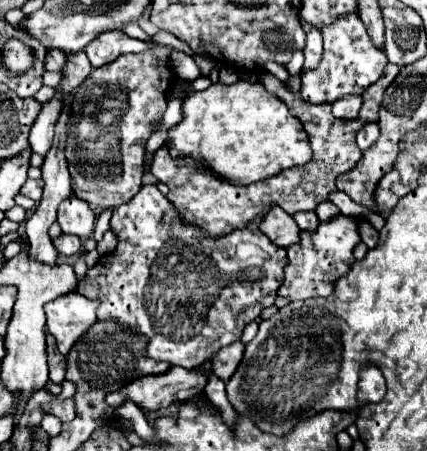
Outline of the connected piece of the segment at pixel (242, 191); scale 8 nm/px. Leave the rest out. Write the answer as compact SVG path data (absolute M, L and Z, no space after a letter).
M388 64L384 68L380 80L364 92L364 108L360 110L360 116L356 120L336 120L336 116L332 116L332 104L308 104L306 100L300 100L300 94L294 94L284 82L274 78L270 72L260 72L258 80L264 84L264 88L268 92L272 92L274 96L278 96L280 100L284 100L288 104L290 112L302 122L304 130L308 132L314 152L312 152L312 160L304 166L288 168L288 170L284 170L268 180L260 180L256 184L236 186L236 184L216 176L212 170L208 170L198 160L192 160L190 156L184 156L184 158L170 156L170 152L164 144L162 148L156 150L150 170L160 182L164 182L170 188L168 200L172 200L176 210L182 214L184 222L196 224L212 236L228 234L236 228L240 228L240 230L246 228L252 220L256 220L272 204L284 208L288 214L296 214L302 210L316 210L316 206L320 202L328 202L328 196L332 192L336 192L336 186L334 186L336 176L350 172L360 162L362 152L360 152L360 148L356 148L356 132L364 124L368 124L368 120L376 122L376 112L380 110L380 100L384 96L384 90L388 88L388 84L392 84L392 80L398 76L398 72L400 72L400 66L396 66L396 64Z

